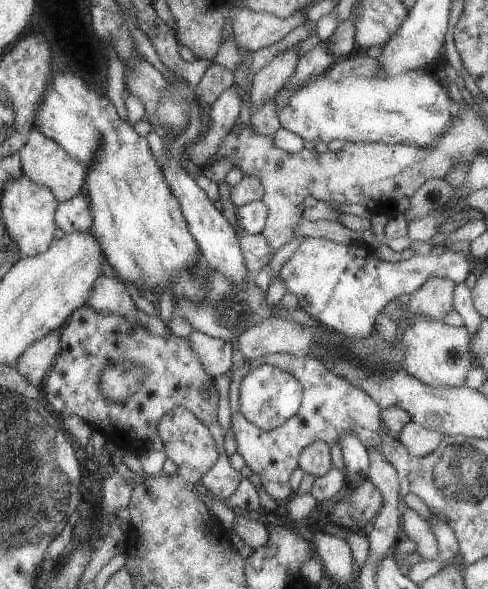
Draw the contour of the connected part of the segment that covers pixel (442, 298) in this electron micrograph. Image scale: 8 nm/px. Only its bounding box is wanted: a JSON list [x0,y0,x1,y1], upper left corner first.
[407,277,455,321]

